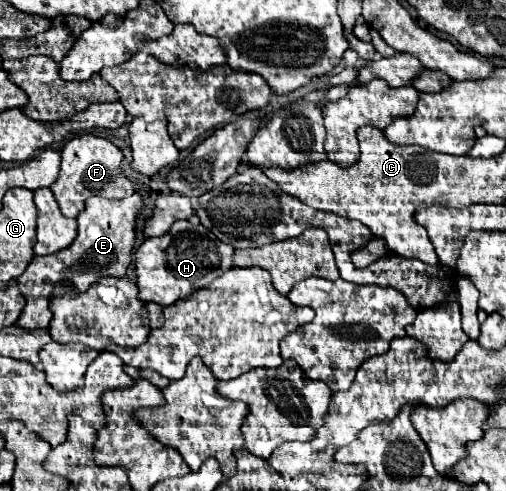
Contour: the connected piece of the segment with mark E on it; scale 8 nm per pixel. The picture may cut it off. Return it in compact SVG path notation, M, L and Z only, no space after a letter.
M134 193L126 199L104 199L92 197L86 203L86 209L78 215L78 237L70 247L60 253L34 257L26 271L18 277L18 289L28 299L36 297L50 299L52 285L56 281L68 281L78 291L86 291L102 275L124 277L128 265L132 263L132 249L136 241L136 221L144 211L144 201L140 193Z

